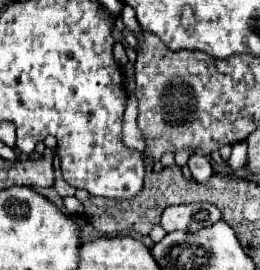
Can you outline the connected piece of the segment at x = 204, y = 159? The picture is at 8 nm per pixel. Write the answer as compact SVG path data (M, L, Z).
M194 152L194 154L190 156L188 166L190 166L190 170L192 170L192 178L198 180L198 182L206 182L206 180L214 174L208 156L204 156L204 154L200 154L200 152Z

